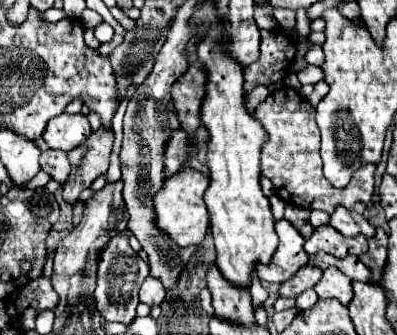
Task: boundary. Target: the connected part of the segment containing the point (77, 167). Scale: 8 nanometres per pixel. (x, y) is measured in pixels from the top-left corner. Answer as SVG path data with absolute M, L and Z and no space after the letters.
M103 124L85 140L85 144L73 148L67 154L71 164L71 176L63 186L63 198L67 202L75 202L77 196L89 188L97 176L107 174L113 140L115 136L111 124Z

